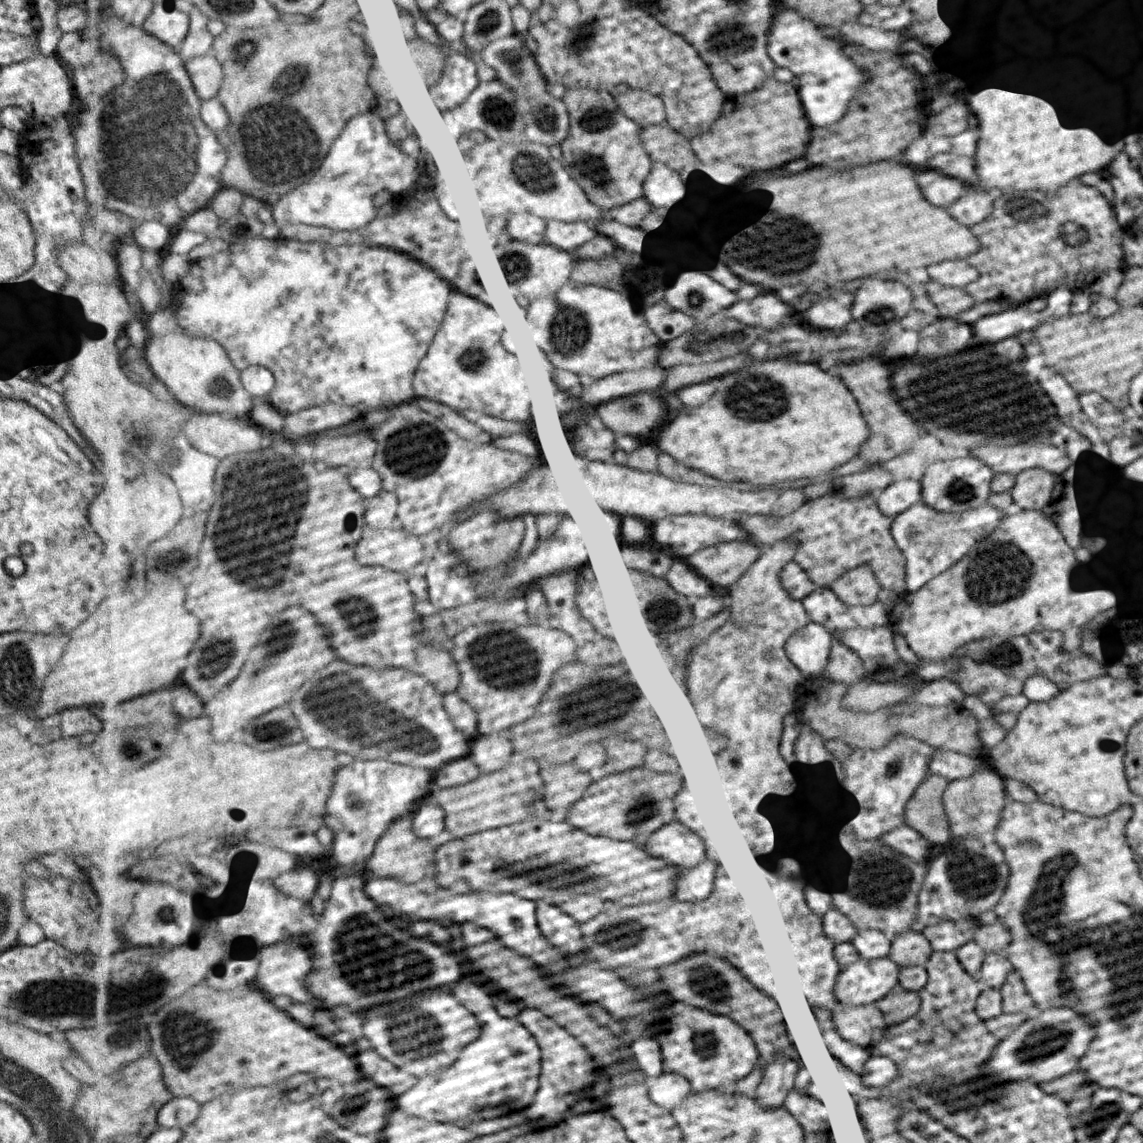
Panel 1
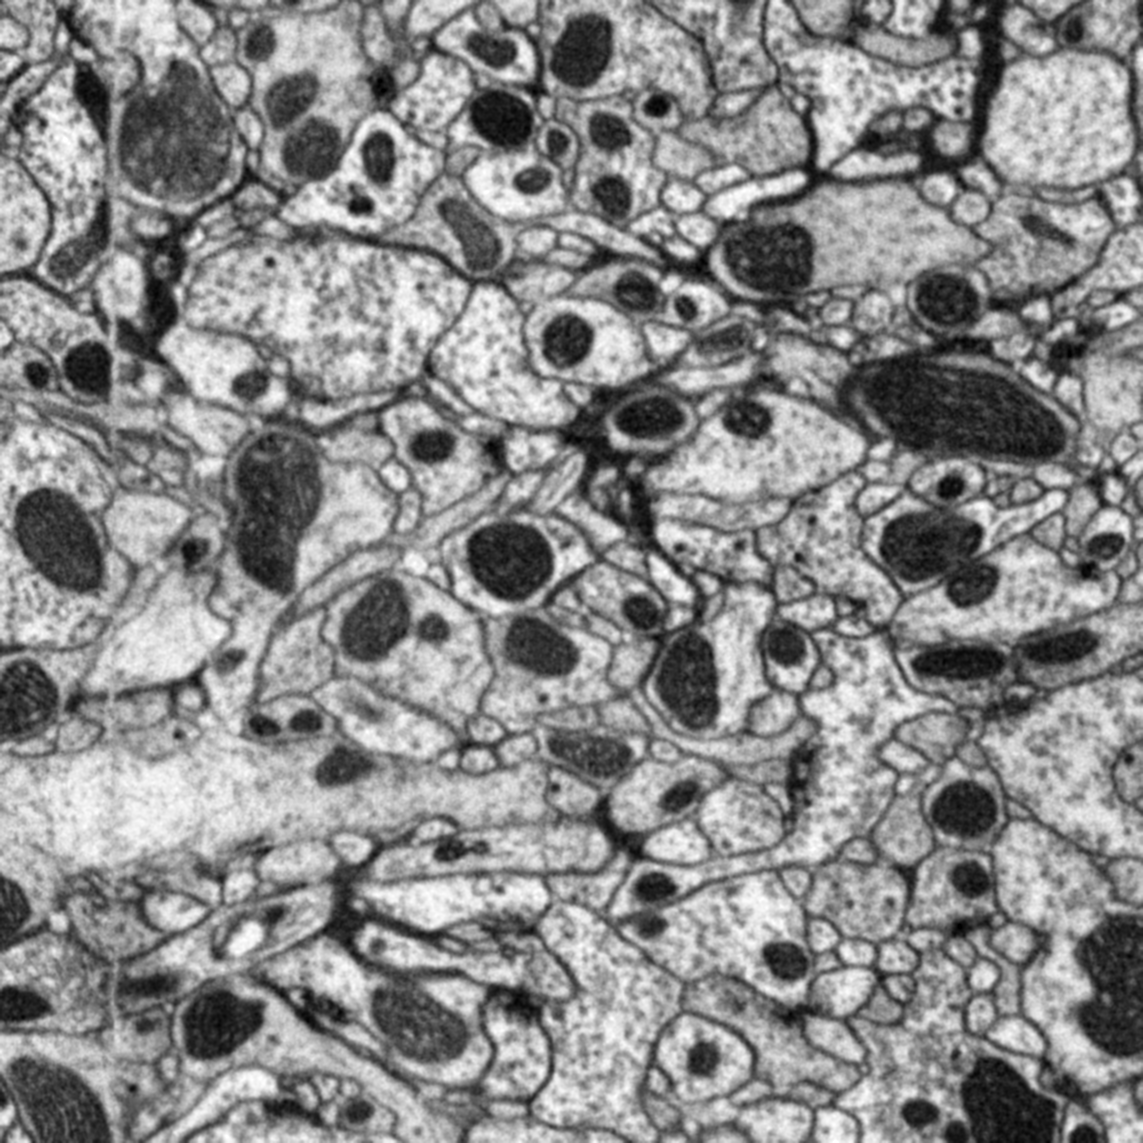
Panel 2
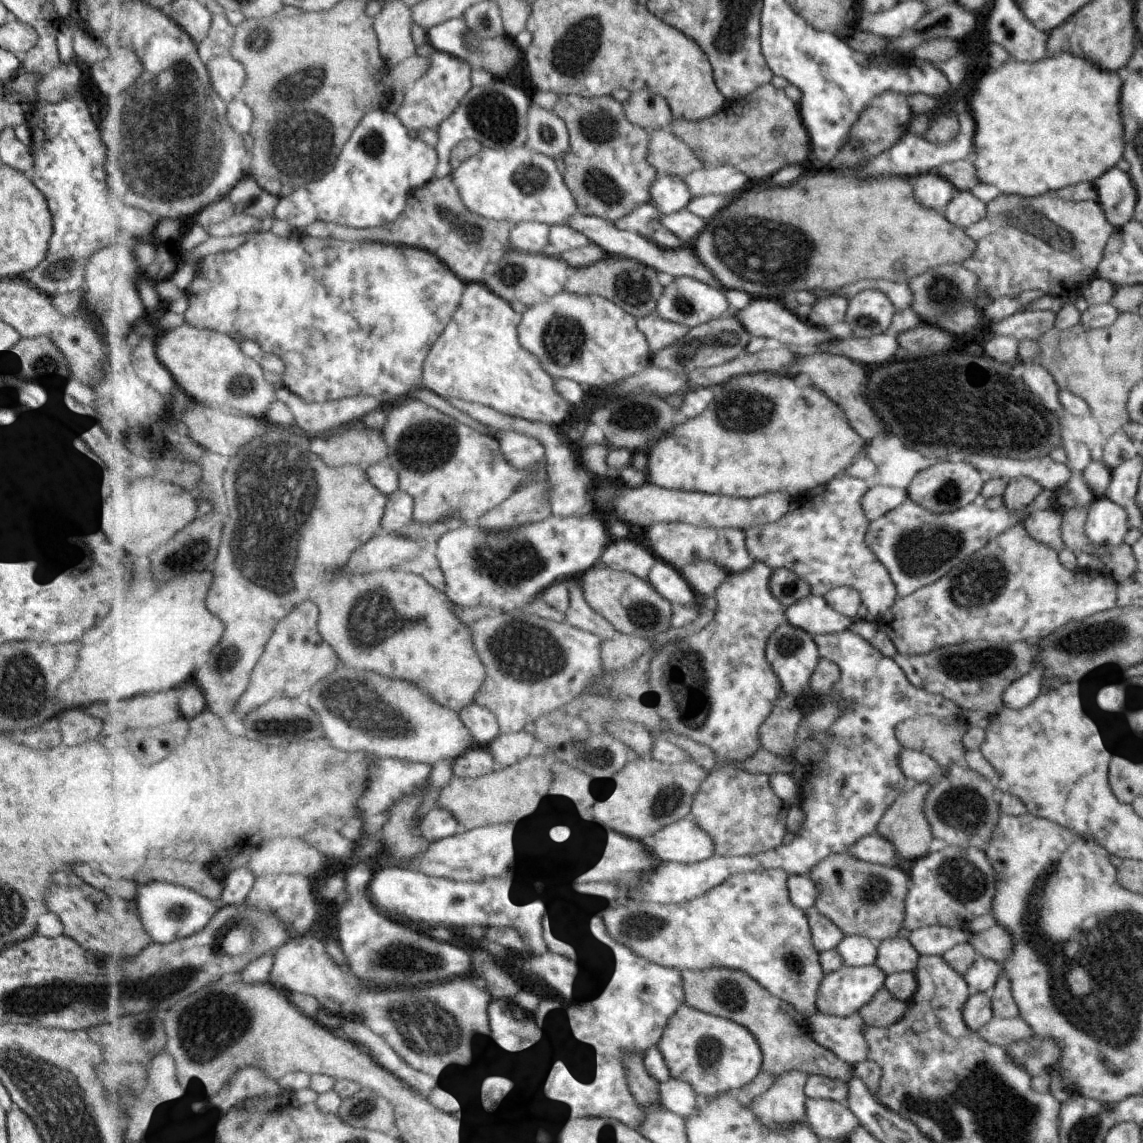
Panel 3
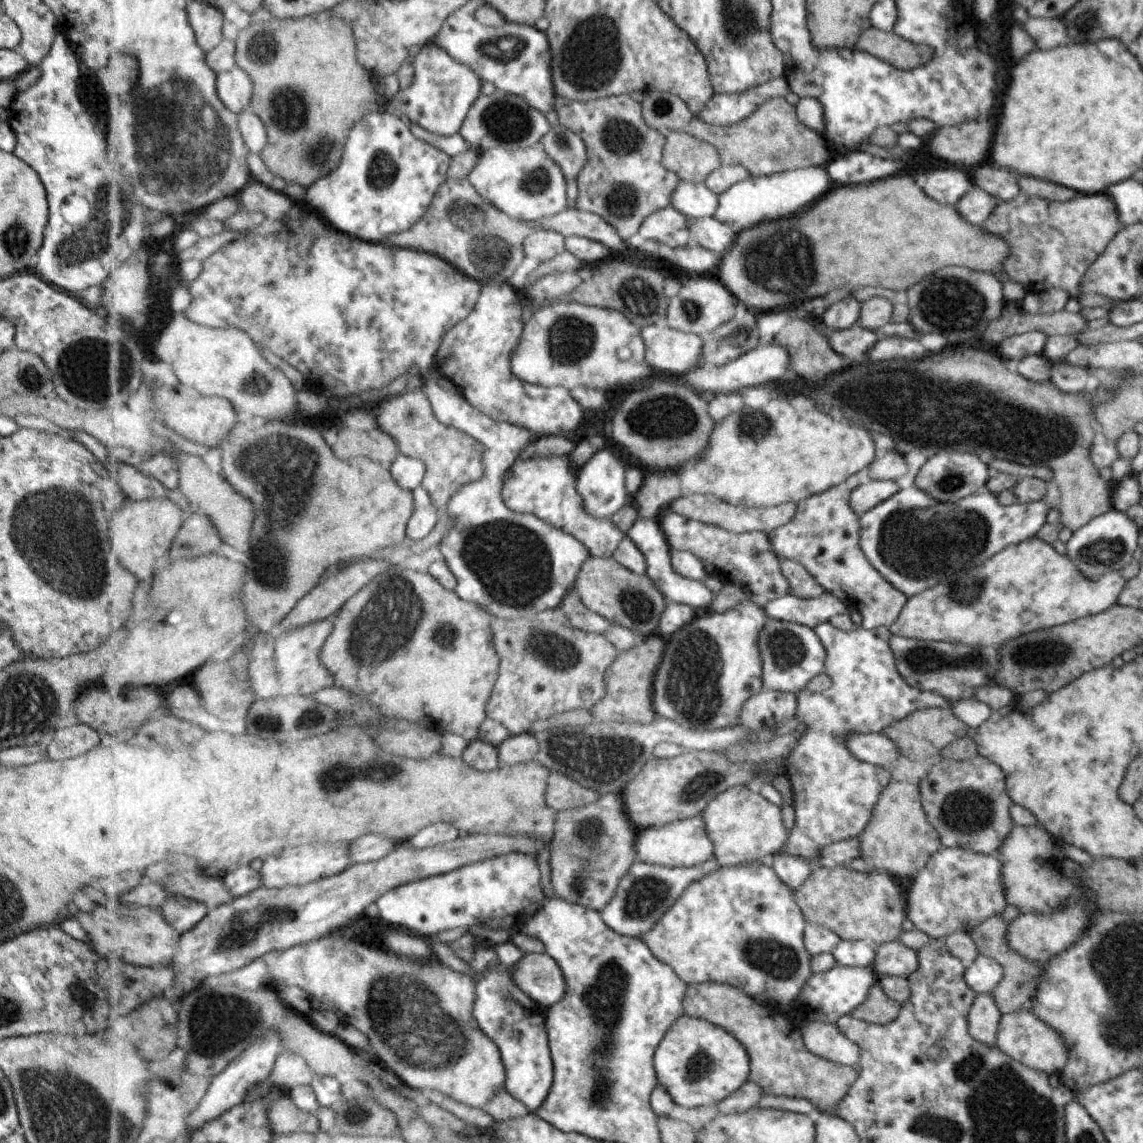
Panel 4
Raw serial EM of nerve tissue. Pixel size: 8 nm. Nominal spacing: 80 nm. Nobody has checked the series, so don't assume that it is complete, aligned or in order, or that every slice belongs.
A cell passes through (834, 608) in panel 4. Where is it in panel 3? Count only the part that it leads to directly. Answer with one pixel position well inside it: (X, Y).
(812, 614)

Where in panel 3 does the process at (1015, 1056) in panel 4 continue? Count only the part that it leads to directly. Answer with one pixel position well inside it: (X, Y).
(1003, 1032)

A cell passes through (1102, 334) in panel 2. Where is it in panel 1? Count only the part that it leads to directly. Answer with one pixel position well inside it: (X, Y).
(1092, 353)

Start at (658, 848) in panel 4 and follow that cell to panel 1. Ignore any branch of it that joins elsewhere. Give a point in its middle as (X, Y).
(675, 842)

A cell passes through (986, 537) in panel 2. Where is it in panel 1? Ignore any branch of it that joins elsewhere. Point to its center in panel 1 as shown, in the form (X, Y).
(934, 542)

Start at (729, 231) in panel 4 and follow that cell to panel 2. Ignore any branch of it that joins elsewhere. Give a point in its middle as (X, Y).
(699, 229)

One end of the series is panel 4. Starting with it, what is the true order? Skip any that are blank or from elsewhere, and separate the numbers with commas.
4, 2, 3, 1

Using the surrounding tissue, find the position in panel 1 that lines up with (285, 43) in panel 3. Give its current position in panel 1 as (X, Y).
(268, 50)

